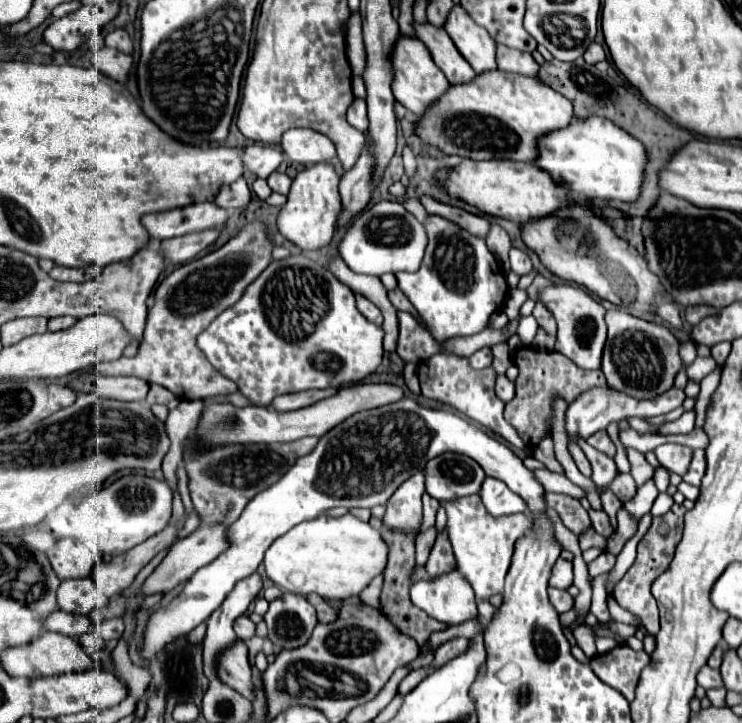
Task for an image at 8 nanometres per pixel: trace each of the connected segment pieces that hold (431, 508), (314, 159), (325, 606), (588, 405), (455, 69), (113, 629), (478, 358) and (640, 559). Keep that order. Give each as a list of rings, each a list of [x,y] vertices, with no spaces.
[[[428,494],[422,496],[422,504],[424,504],[424,510],[422,510],[422,522],[420,522],[420,532],[426,532],[428,528],[434,526],[434,518],[436,518],[436,512],[440,508],[440,504],[430,498]]]
[[[310,128],[286,130],[280,138],[280,146],[286,150],[286,156],[298,164],[318,164],[336,158],[336,148],[330,138]]]
[[[310,594],[308,598],[310,598],[310,602],[314,604],[314,608],[316,608],[316,612],[318,612],[318,620],[322,620],[322,622],[332,622],[332,620],[338,616],[338,608],[332,608],[322,596]]]
[[[612,388],[606,390],[590,390],[586,394],[582,394],[582,398],[576,398],[574,404],[568,406],[566,410],[566,434],[568,434],[568,442],[578,442],[578,438],[588,438],[598,430],[606,430],[606,426],[610,422],[620,422],[628,416],[638,416],[638,418],[652,418],[652,416],[660,416],[660,414],[668,414],[672,410],[676,410],[678,406],[682,406],[686,394],[684,390],[672,388],[666,394],[650,400],[650,402],[642,402],[636,398],[626,398],[624,394],[618,394]]]
[[[414,24],[414,28],[416,28],[418,40],[422,40],[426,44],[436,66],[444,72],[444,76],[448,78],[450,84],[454,84],[454,86],[466,84],[476,78],[472,66],[462,58],[462,54],[458,52],[458,48],[454,46],[452,38],[446,32],[438,30],[436,26],[430,26],[430,24]]]
[[[108,618],[108,620],[102,622],[100,634],[102,634],[102,638],[104,638],[106,642],[118,640],[118,638],[122,636],[122,632],[124,632],[124,622],[122,622],[122,620],[118,620],[118,618]]]
[[[482,348],[482,350],[474,352],[474,354],[468,358],[468,362],[470,362],[470,368],[472,368],[472,370],[482,370],[482,368],[490,366],[490,362],[492,362],[492,352],[490,352],[490,348]]]
[[[674,506],[666,516],[654,518],[652,528],[646,532],[646,536],[640,540],[638,544],[638,556],[636,562],[630,566],[630,570],[624,574],[624,578],[616,584],[612,596],[616,598],[616,602],[634,612],[636,616],[640,616],[642,626],[648,630],[648,634],[656,634],[660,630],[660,622],[658,622],[658,604],[650,592],[652,582],[668,570],[672,558],[674,558],[674,550],[678,546],[678,542],[682,540],[682,528],[684,528],[684,514],[686,508],[684,506]]]

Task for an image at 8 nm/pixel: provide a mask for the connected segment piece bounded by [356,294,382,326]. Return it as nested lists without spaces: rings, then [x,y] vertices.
[[[356,294],[356,304],[358,304],[358,310],[360,310],[370,322],[382,326],[382,312],[380,312],[370,300],[366,300],[366,298],[362,298],[360,294]]]

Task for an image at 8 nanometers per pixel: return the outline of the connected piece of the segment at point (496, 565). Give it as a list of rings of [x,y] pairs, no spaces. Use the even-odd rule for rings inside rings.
[[[478,494],[456,498],[452,502],[444,502],[442,506],[448,516],[446,530],[454,546],[454,556],[458,562],[456,570],[470,582],[478,598],[486,600],[492,594],[502,592],[504,576],[510,568],[510,560],[514,554],[514,542],[530,530],[530,518],[526,518],[526,514],[494,518],[482,506],[482,500]]]

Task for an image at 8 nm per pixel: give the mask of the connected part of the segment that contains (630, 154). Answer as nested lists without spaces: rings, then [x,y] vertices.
[[[606,118],[574,120],[566,130],[558,130],[550,134],[550,138],[542,142],[542,154],[538,156],[536,162],[536,166],[542,166],[542,170],[554,174],[558,182],[570,186],[570,190],[574,190],[574,194],[578,194],[580,198],[600,198],[600,200],[618,200],[618,202],[636,202],[640,198],[646,164],[648,164],[646,146]]]

